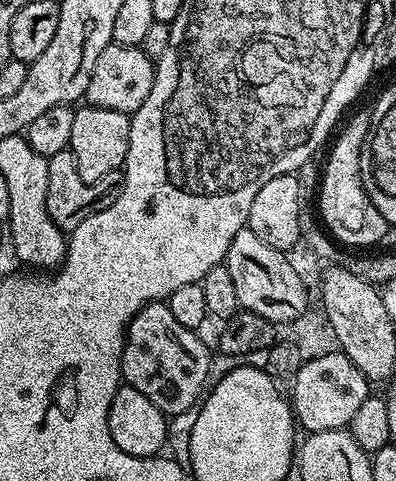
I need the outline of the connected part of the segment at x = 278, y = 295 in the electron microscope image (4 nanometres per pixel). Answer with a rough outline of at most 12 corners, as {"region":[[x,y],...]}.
{"region":[[246,226],[223,261],[241,308],[274,326],[311,308],[286,253]]}

